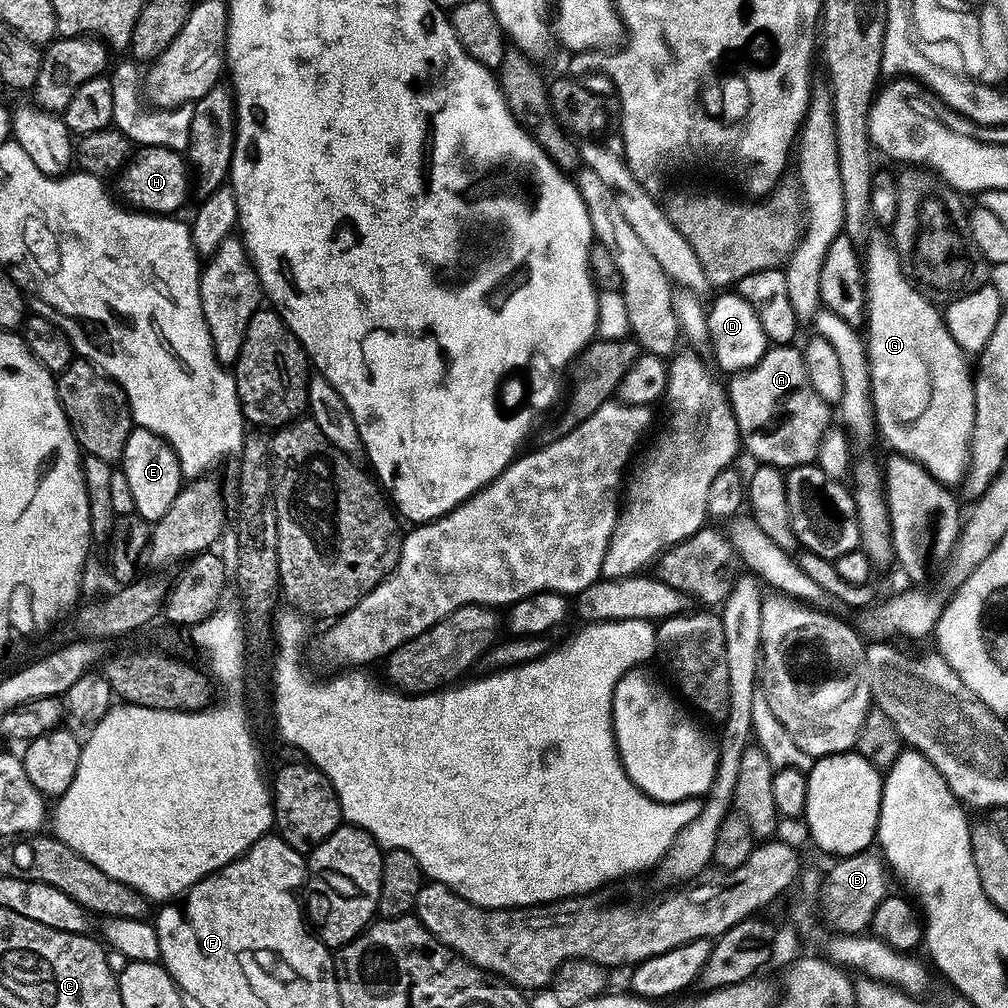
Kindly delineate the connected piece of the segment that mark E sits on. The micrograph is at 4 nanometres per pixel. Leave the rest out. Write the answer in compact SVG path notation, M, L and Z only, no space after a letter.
M133 427L132 433L126 438L122 469L126 482L130 482L135 515L149 522L160 520L182 485L180 463L172 447L158 434L145 428Z

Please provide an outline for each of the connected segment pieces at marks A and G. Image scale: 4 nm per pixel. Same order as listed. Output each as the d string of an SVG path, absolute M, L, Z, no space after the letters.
M769 347L757 364L744 372L735 373L729 380L732 381L727 381L726 384L728 401L732 403L732 413L740 431L743 451L748 451L753 456L753 461L769 464L781 470L797 468L799 464L811 464L815 461L820 439L830 427L830 406L820 397L818 390L810 386L804 354L799 347Z
M874 230L869 233L862 262L865 274L865 345L875 427L879 437L883 437L895 453L918 461L936 480L956 486L964 479L964 471L968 467L969 442L974 426L974 376L966 362L966 354L945 326L943 313L917 285L908 280L891 237L882 232Z

